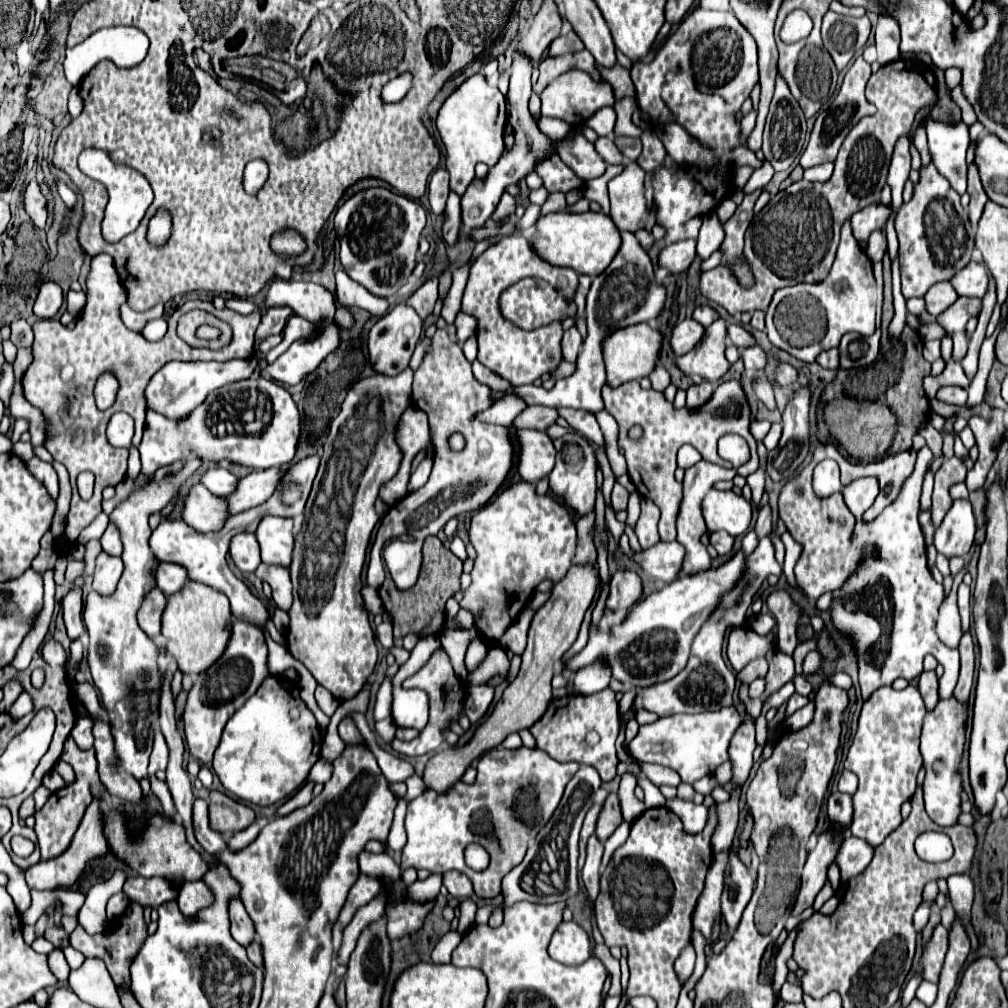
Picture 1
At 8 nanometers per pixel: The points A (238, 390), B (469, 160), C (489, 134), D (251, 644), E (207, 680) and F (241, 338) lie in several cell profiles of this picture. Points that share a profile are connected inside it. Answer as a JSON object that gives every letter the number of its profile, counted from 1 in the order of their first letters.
{"A":1,"B":2,"C":2,"D":3,"E":3,"F":4}

